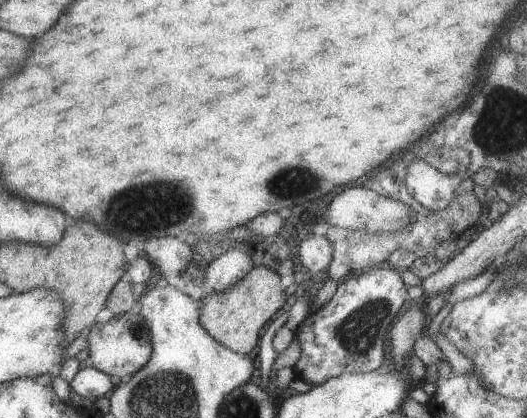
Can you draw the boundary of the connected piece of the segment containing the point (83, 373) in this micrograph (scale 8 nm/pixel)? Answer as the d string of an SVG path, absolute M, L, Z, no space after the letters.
M89 365L76 373L70 383L70 389L75 391L77 395L81 395L81 397L99 399L105 397L114 388L110 375L99 371L93 365Z

